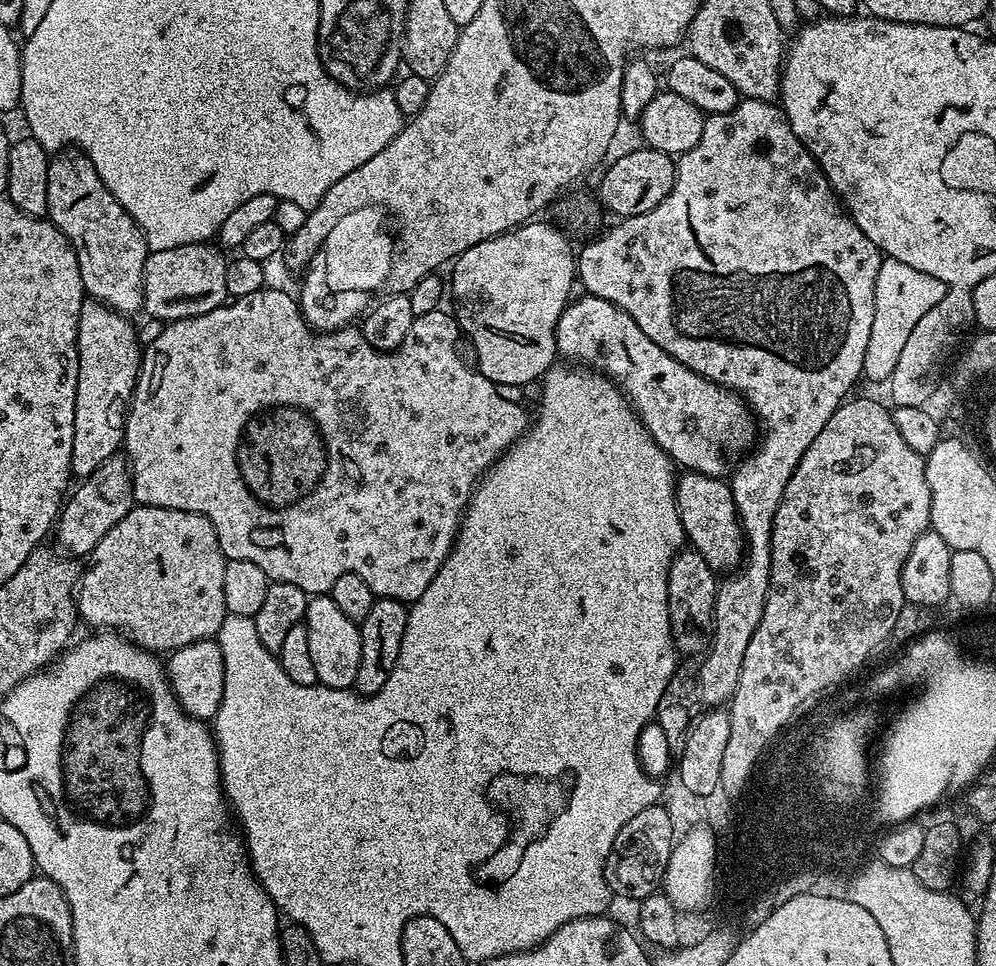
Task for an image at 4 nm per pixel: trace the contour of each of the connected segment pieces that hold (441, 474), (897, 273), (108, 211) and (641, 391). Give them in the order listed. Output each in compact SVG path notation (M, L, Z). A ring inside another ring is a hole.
M265 286L257 290L256 293L246 294L245 297L238 297L231 302L226 302L221 308L210 310L210 314L198 314L194 318L182 318L163 325L164 328L152 341L147 341L146 347L142 352L140 361L140 373L136 379L136 388L132 391L132 403L128 406L128 415L124 422L124 442L123 451L126 453L128 467L132 469L132 498L137 505L145 504L155 508L169 508L170 510L186 510L194 514L202 514L214 526L214 534L218 534L218 546L222 550L225 561L241 560L242 562L254 562L254 566L259 566L268 575L272 582L290 582L298 586L309 594L328 594L331 593L334 582L342 578L342 574L358 574L370 586L370 590L378 598L385 600L401 600L403 604L412 605L415 600L422 598L434 582L434 574L442 566L442 562L450 554L452 544L456 541L456 535L460 533L460 522L464 519L464 509L468 507L468 501L472 498L472 491L479 484L481 476L504 455L504 451L516 443L530 427L530 416L524 413L524 408L520 404L515 404L508 395L505 394L497 385L492 384L478 371L471 363L468 364L460 357L460 340L462 333L459 324L456 322L455 315L451 311L437 310L430 314L422 314L410 326L410 334L406 334L406 342L398 346L393 352L379 352L366 342L366 338L360 333L359 327L349 326L340 328L337 332L318 332L311 328L304 316L300 312L300 305L297 297L288 292L283 292L280 288Z
M887 258L881 259L878 266L878 278L874 282L874 322L870 322L870 342L866 346L864 359L865 377L869 376L874 383L891 381L894 366L898 366L898 358L914 326L919 320L942 302L948 288L934 274L922 274L922 270L914 270L914 266L906 266L906 262L898 262Z
M79 150L55 153L48 162L46 198L47 219L66 234L76 252L85 293L116 312L139 313L144 307L144 271L150 249L134 218L98 178L94 162Z
M580 294L569 303L558 318L556 350L563 359L564 356L568 359L565 361L583 362L589 369L607 376L617 385L632 405L632 411L646 426L650 438L654 438L659 448L672 459L673 465L681 469L707 476L727 477L757 443L758 421L743 396L713 380L702 378L694 370L682 366L682 362L670 358L662 346L650 342L650 338L642 334L642 326L638 326L626 310L614 302L606 302L606 298Z

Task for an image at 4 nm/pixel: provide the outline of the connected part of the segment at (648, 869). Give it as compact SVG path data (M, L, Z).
M660 802L634 814L634 818L630 818L630 822L618 830L618 838L614 838L614 846L606 858L604 881L608 883L609 893L613 897L625 896L634 902L644 901L647 896L655 893L661 887L673 843L670 817Z

